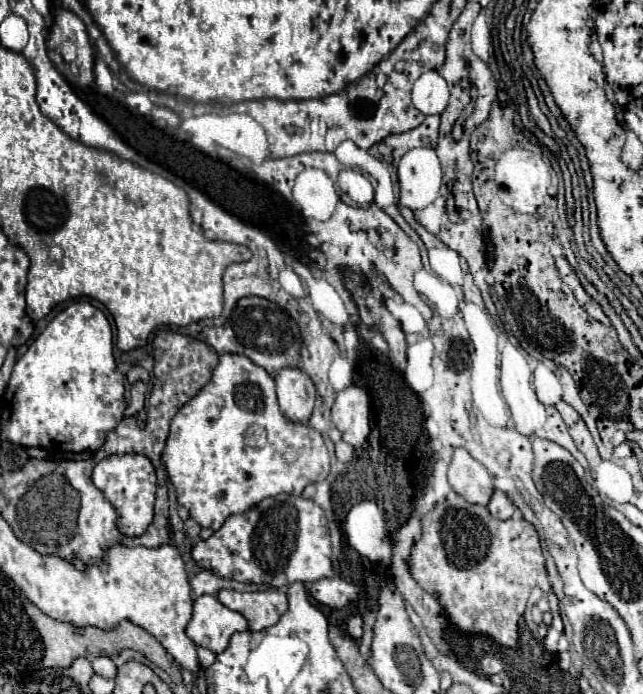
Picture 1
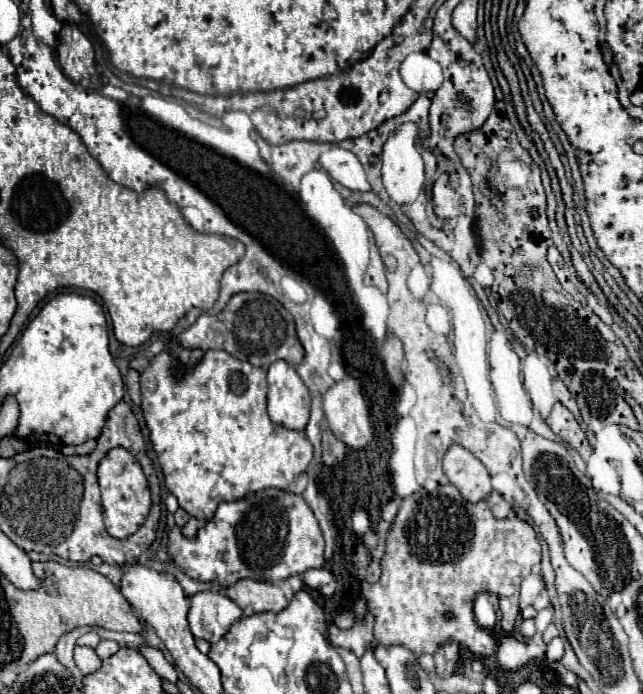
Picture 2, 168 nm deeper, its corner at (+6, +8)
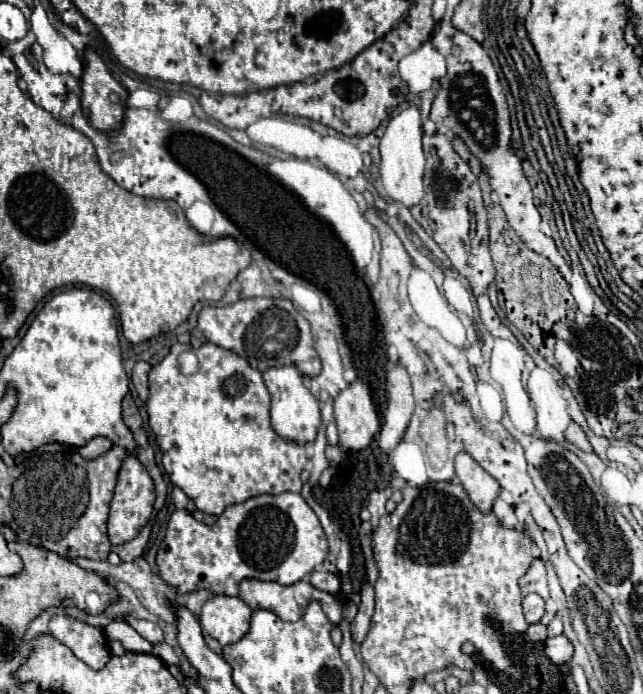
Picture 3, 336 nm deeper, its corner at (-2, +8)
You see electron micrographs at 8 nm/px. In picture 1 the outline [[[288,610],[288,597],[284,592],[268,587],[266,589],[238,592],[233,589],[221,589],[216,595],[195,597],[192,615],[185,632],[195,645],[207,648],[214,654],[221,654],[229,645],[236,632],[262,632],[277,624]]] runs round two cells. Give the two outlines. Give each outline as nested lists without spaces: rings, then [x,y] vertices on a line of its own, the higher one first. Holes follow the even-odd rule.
[[[272,587],[249,592],[221,589],[216,596],[224,606],[236,610],[247,619],[250,632],[271,628],[288,610],[286,594]]]
[[[216,595],[195,597],[192,615],[185,632],[195,645],[221,654],[236,632],[248,629],[247,619],[236,610],[227,608]]]

